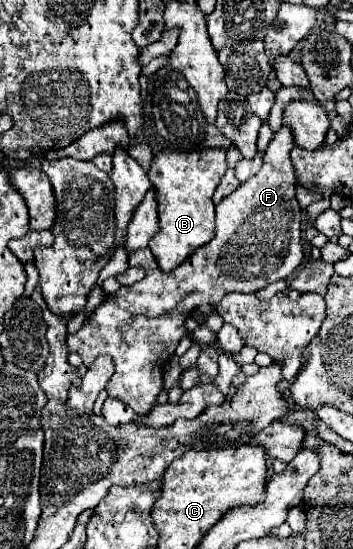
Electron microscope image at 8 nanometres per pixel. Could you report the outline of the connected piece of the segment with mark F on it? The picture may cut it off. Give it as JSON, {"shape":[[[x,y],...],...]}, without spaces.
{"shape":[[[282,127],[278,135],[270,141],[264,163],[260,171],[250,177],[246,183],[238,187],[232,195],[228,195],[220,205],[216,205],[216,235],[210,243],[202,245],[186,263],[182,263],[174,271],[160,271],[154,255],[150,249],[138,249],[130,253],[130,265],[132,267],[144,267],[146,277],[130,287],[120,287],[114,295],[108,295],[106,301],[92,313],[90,321],[82,325],[82,329],[68,337],[68,349],[76,351],[86,365],[92,365],[98,355],[112,355],[116,371],[112,379],[106,385],[106,391],[110,397],[122,399],[126,405],[130,405],[138,415],[146,415],[150,407],[156,405],[156,397],[162,389],[162,377],[164,377],[164,365],[174,355],[180,339],[186,333],[186,319],[188,315],[198,307],[198,303],[192,303],[192,295],[196,295],[200,289],[218,289],[218,301],[226,293],[256,293],[264,289],[266,285],[286,279],[294,273],[294,269],[302,263],[302,245],[300,245],[300,233],[302,233],[302,211],[296,201],[296,173],[290,161],[290,151],[294,147],[294,141],[290,137],[290,129]]]}

